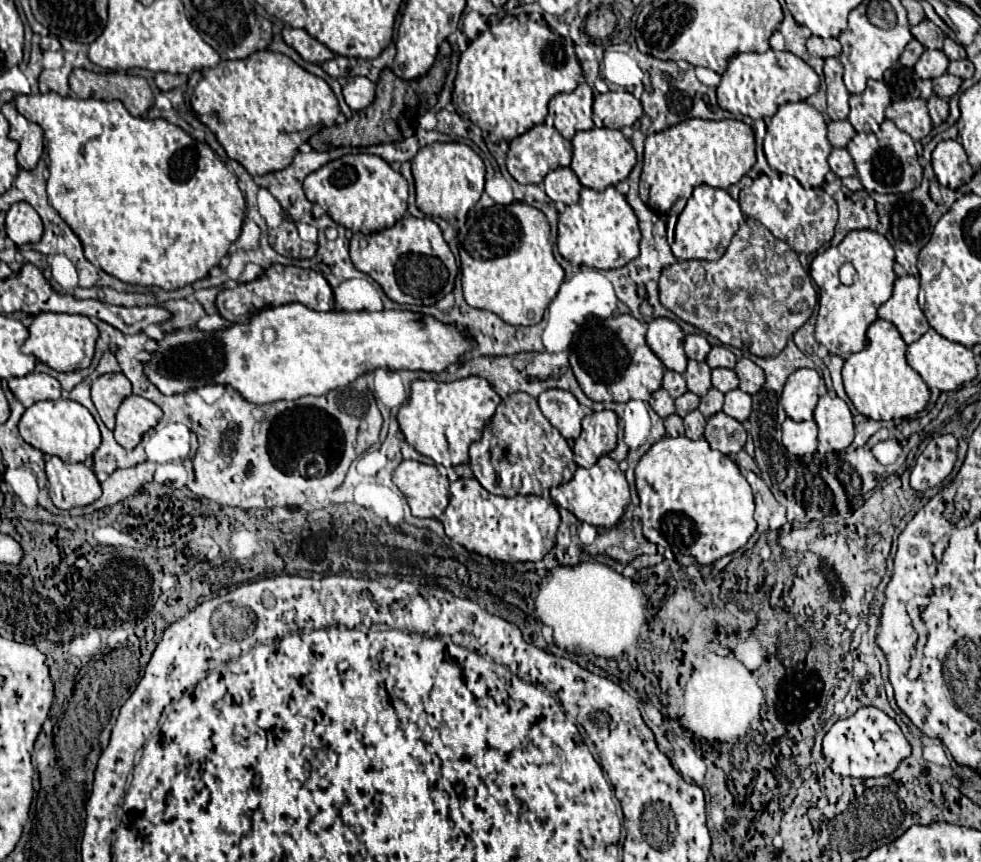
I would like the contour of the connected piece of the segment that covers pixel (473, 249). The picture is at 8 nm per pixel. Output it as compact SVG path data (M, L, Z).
M521 202L469 212L459 226L459 260L467 304L489 310L511 326L539 324L565 278L553 256L545 214Z

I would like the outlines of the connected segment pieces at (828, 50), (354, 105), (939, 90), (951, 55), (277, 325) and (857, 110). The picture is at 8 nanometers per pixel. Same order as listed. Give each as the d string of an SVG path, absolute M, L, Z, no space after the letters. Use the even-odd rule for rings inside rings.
M811 36L807 40L807 50L811 56L819 58L829 58L829 56L839 56L841 54L841 44L837 38L819 38Z
M349 76L343 86L343 96L351 110L363 110L373 102L375 84L363 76Z
M943 74L933 80L933 90L939 98L951 98L953 94L959 92L959 86L961 86L961 78L953 74Z
M947 38L947 40L945 40L943 52L947 54L947 58L949 58L949 60L959 60L959 58L965 58L965 48L963 48L959 42L951 40L951 38Z
M283 304L275 308L263 308L261 312L249 318L245 324L231 324L223 330L203 332L197 328L165 332L163 340L157 342L157 348L145 360L145 376L157 390L165 396L187 394L199 390L207 384L231 386L251 404L269 404L277 400L297 400L303 396L321 396L329 390L351 384L357 376L375 370L375 368L393 368L393 370L427 370L441 372L451 366L463 352L467 352L473 342L463 338L463 332L455 326L437 322L433 316L415 314L407 310L381 310L381 312L317 312L303 304ZM263 328L273 328L277 338L275 342L263 342Z
M869 80L865 92L851 94L849 122L857 132L876 132L885 120L885 108L891 104L889 86L884 80Z

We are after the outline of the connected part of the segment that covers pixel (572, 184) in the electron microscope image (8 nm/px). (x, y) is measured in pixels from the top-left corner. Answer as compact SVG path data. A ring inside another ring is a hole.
M557 168L545 176L543 188L551 200L575 204L579 200L579 190L583 186L571 168Z

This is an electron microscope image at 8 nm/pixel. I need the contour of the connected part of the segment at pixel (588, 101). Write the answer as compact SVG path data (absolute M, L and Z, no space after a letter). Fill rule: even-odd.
M579 84L569 94L557 94L549 102L549 116L563 138L571 140L579 130L593 128L593 90L589 84Z

